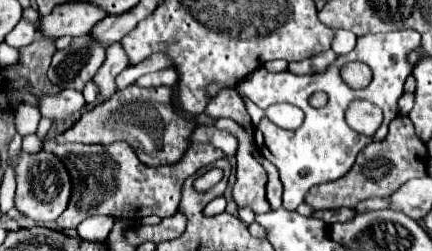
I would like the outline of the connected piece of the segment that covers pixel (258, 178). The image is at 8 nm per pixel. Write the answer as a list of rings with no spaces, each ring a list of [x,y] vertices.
[[[217,120],[217,128],[229,130],[239,138],[239,150],[237,150],[237,180],[233,186],[233,200],[237,206],[249,206],[255,214],[269,212],[271,206],[265,198],[265,184],[267,184],[267,172],[265,168],[253,158],[255,144],[253,136],[243,132],[239,124],[233,120]]]

